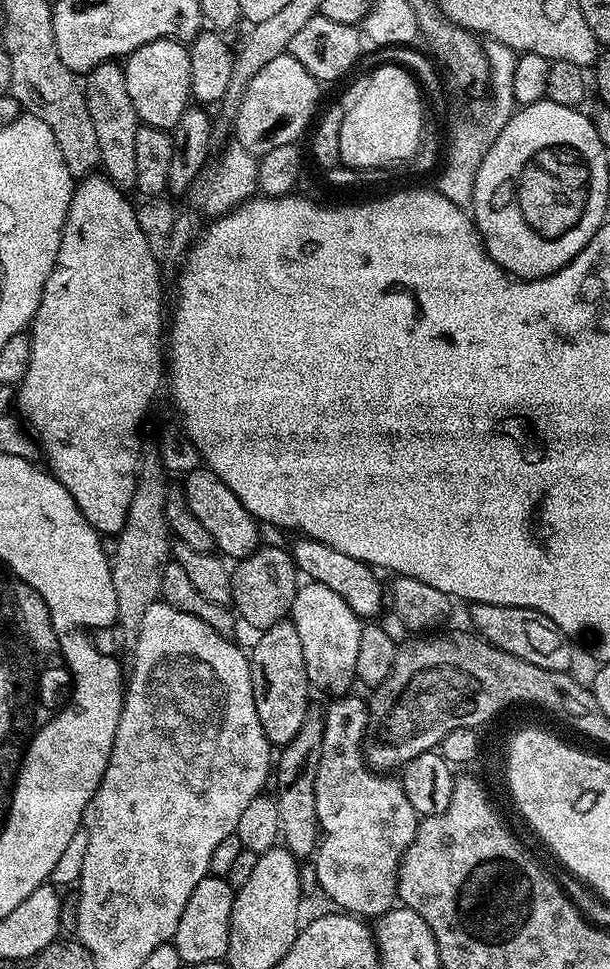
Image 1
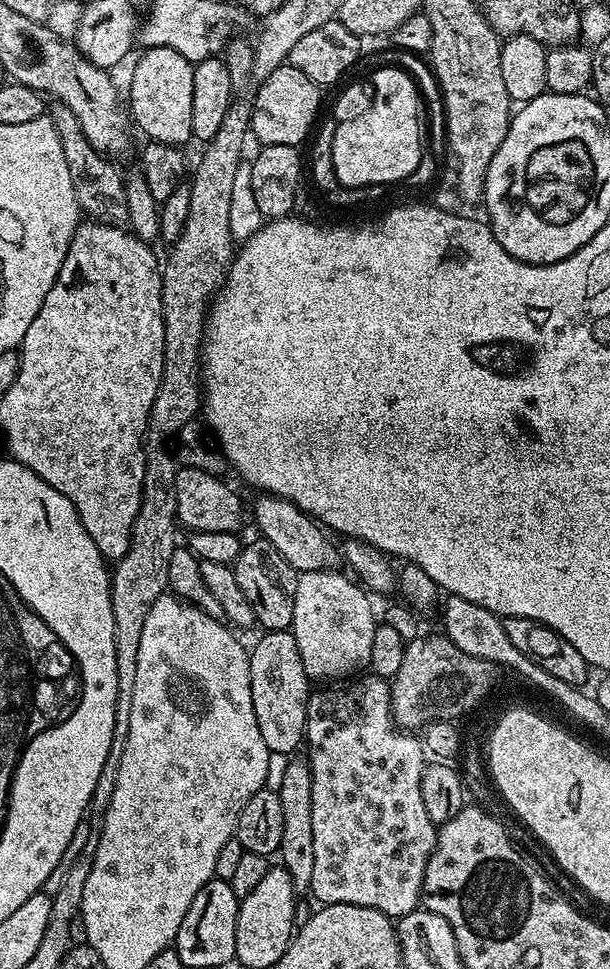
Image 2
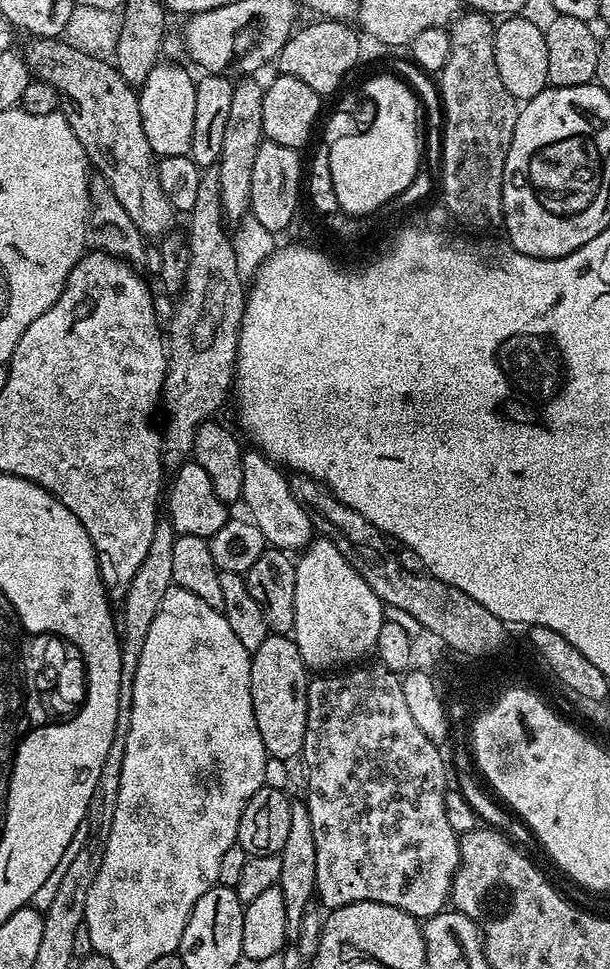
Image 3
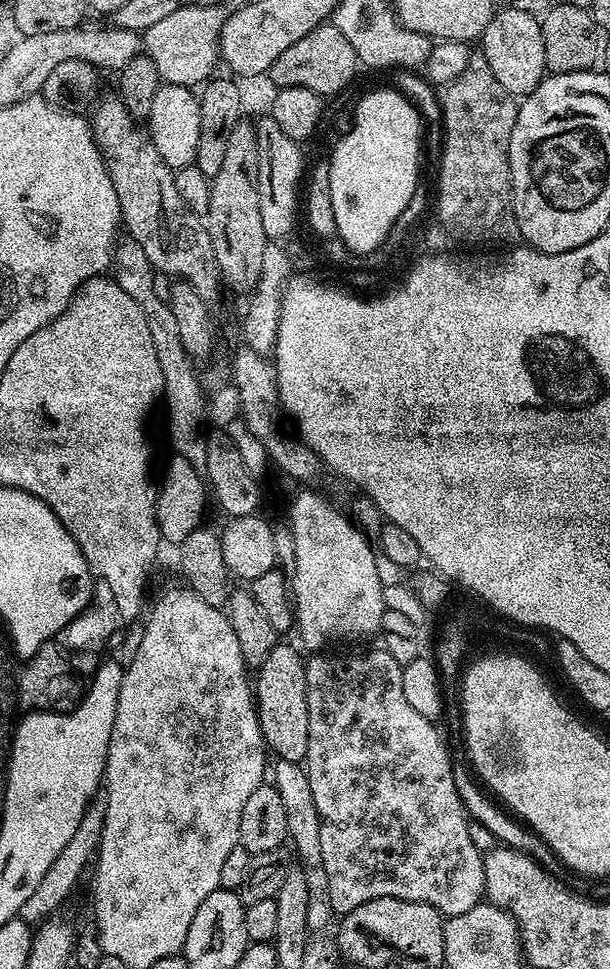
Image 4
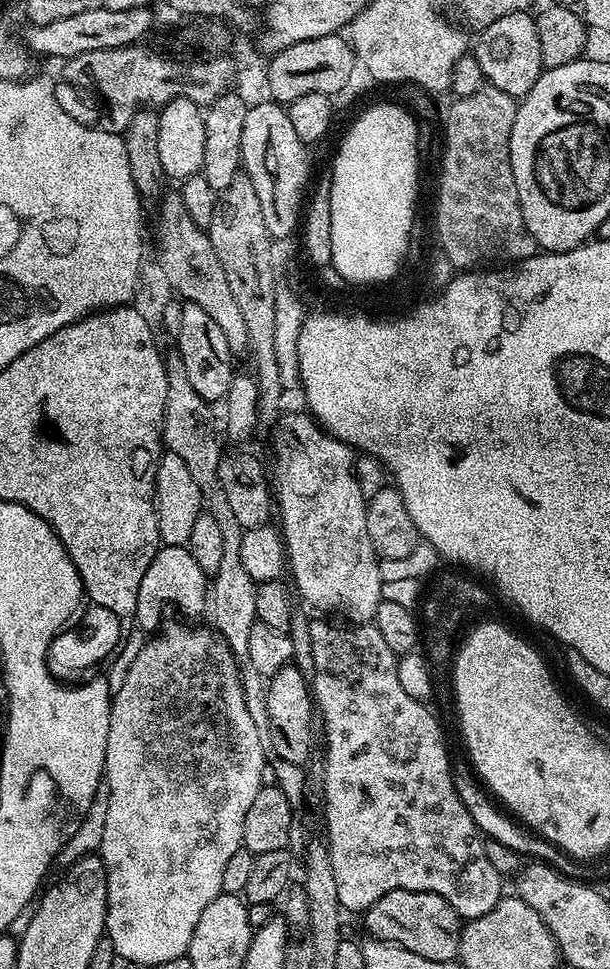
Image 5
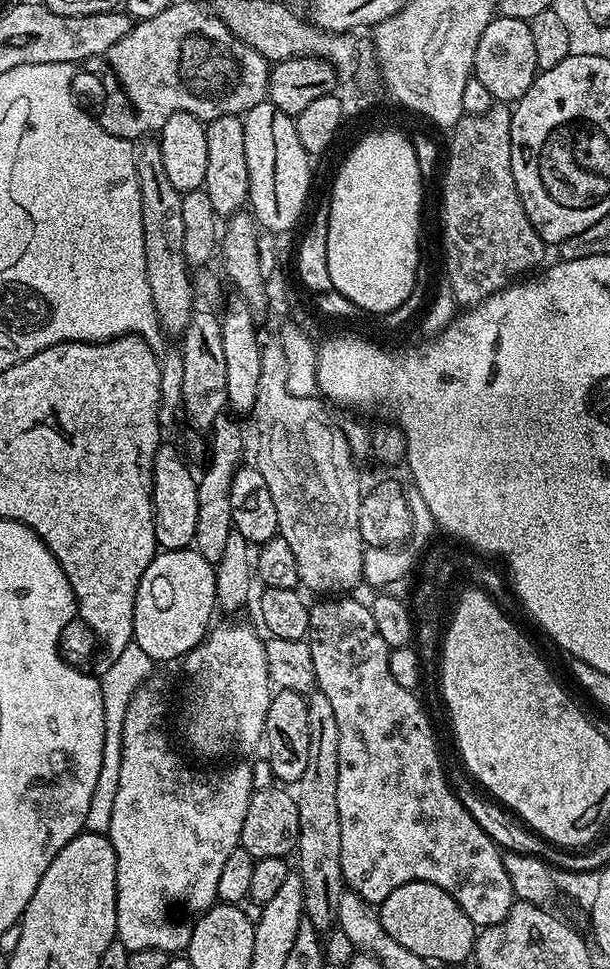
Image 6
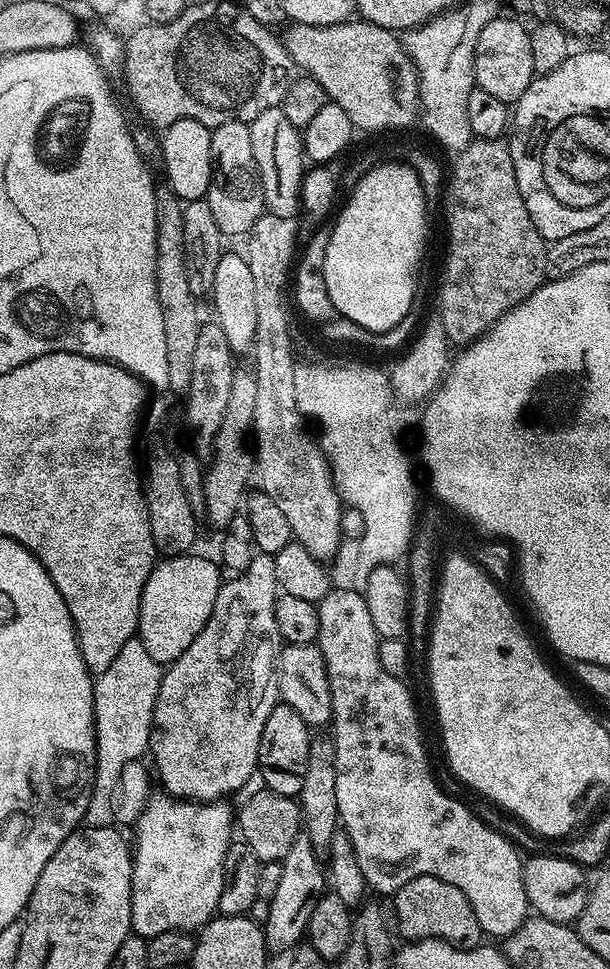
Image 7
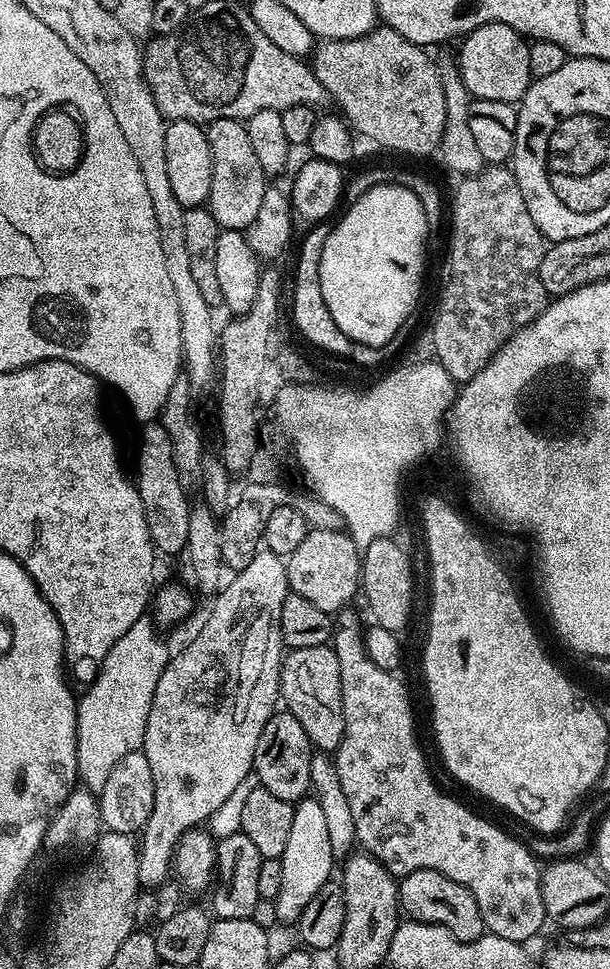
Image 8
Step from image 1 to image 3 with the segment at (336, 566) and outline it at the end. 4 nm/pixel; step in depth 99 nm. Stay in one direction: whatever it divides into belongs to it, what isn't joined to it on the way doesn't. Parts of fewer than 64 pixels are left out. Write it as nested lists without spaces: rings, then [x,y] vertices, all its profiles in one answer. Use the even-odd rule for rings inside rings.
[[[250,448],[243,451],[240,500],[248,503],[247,515],[252,523],[258,526],[258,530],[262,530],[265,545],[296,554],[312,543],[314,529],[305,510],[298,506],[297,499],[294,498],[289,477],[279,471],[283,472],[259,449]]]

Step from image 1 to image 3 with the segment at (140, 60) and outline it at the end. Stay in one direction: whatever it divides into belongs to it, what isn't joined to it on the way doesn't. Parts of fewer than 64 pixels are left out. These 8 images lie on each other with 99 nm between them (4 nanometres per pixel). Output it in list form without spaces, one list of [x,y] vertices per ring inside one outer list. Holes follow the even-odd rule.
[[[161,62],[146,74],[146,82],[138,90],[142,130],[150,141],[150,150],[156,157],[186,156],[190,138],[194,138],[194,94],[196,80],[176,62]]]

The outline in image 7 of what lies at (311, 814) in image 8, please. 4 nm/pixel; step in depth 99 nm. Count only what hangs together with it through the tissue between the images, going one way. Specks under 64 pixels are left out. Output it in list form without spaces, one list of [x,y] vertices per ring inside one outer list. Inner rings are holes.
[[[304,834],[296,839],[294,846],[290,846],[290,850],[279,863],[282,866],[282,878],[278,881],[278,890],[274,890],[274,894],[268,900],[270,918],[266,918],[262,926],[264,943],[272,950],[292,950],[305,939],[310,914],[314,910],[318,894],[325,891],[326,868],[322,863],[321,853]]]

